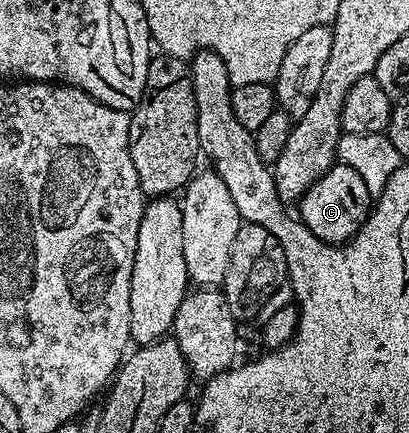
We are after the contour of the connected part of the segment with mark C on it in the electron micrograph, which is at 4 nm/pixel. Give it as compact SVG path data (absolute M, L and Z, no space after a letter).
M334 164L327 173L319 176L311 188L307 188L305 195L299 200L299 217L319 240L340 244L359 232L359 228L365 223L371 209L371 192L367 184L363 184L363 176L355 172L355 168Z

